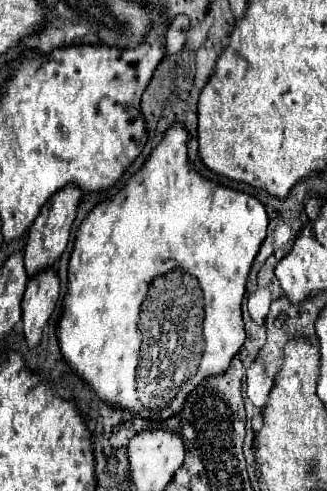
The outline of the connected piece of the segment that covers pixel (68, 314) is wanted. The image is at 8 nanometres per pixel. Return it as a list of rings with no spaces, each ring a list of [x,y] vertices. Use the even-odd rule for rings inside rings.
[[[179,123],[171,125],[163,137],[163,141],[151,151],[149,159],[145,165],[129,179],[129,183],[109,201],[99,203],[87,219],[81,223],[75,239],[75,249],[69,261],[69,283],[67,283],[67,295],[63,299],[63,317],[57,327],[57,341],[61,347],[61,355],[65,363],[89,385],[89,389],[109,407],[129,411],[129,413],[139,413],[139,405],[147,403],[147,395],[175,395],[175,403],[183,403],[181,399],[187,399],[189,391],[195,389],[195,383],[203,383],[207,377],[225,373],[227,367],[231,365],[231,359],[237,355],[241,345],[245,343],[245,325],[243,325],[243,315],[241,315],[241,303],[245,295],[245,283],[247,275],[251,271],[253,259],[265,239],[267,233],[267,213],[265,207],[259,199],[239,193],[227,187],[219,187],[203,179],[187,161],[187,131],[179,127]],[[145,283],[145,291],[139,289]],[[137,293],[145,293],[143,303],[139,301]]]

